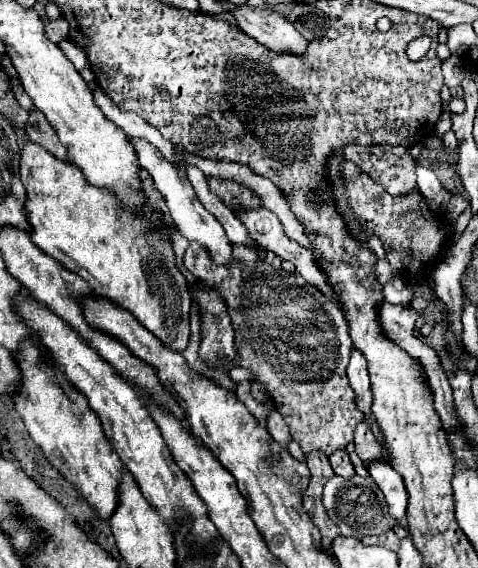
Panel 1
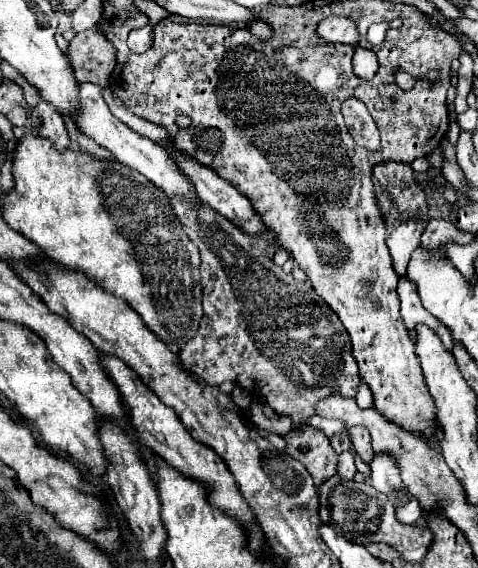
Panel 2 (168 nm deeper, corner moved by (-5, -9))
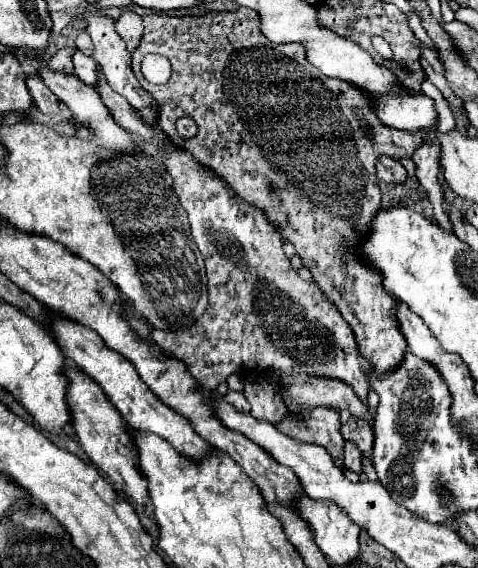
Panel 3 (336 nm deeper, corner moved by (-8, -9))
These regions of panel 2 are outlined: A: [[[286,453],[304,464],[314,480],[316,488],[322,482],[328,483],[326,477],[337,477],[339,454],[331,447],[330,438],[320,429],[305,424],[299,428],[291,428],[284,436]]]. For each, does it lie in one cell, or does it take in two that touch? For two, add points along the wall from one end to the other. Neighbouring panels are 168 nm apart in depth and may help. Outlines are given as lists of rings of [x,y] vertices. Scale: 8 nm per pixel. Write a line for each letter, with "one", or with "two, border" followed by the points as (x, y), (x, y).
A: one

